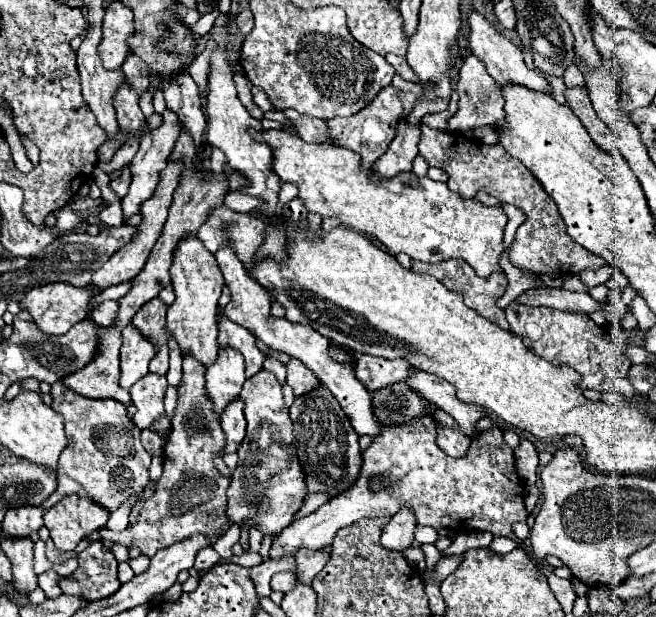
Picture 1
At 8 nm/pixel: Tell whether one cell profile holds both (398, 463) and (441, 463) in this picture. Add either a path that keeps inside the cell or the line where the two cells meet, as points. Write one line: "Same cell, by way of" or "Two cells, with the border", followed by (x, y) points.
Same cell, by way of (441, 462)

